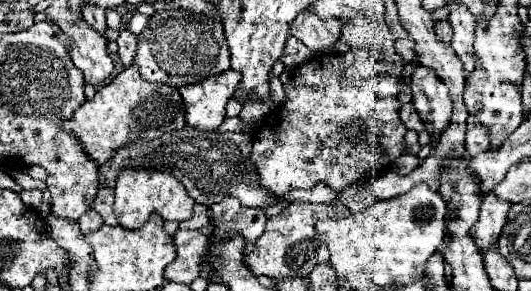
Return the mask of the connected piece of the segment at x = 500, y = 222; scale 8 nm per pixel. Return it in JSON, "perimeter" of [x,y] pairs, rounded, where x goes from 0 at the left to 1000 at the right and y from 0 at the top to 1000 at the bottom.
{"perimeter":[[[928,663],[910,670],[906,718],[902,718],[902,753],[883,787],[883,808],[891,814],[891,828],[895,828],[895,842],[906,869],[921,863],[921,842],[936,835],[940,801],[951,773],[951,732],[959,725],[959,704],[962,698],[936,684]]]}

